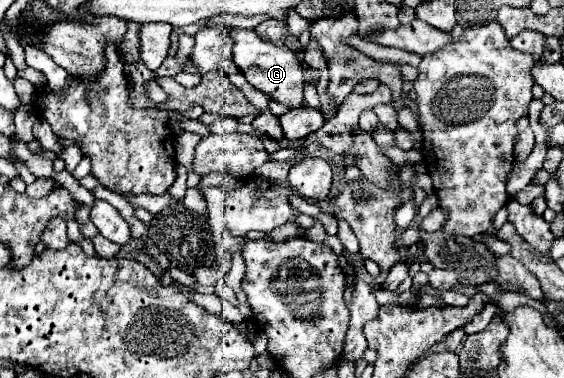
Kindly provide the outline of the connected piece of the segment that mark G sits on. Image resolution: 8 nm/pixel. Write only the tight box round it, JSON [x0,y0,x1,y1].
[232,28,308,110]

